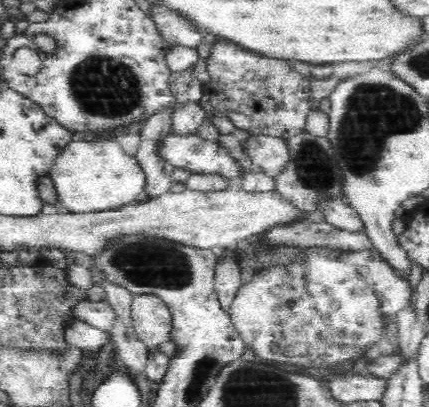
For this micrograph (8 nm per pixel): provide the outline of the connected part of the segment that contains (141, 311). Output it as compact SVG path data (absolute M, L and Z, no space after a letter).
M135 295L131 301L131 318L138 339L149 350L158 350L158 346L169 340L172 329L171 315L167 304L155 295Z

